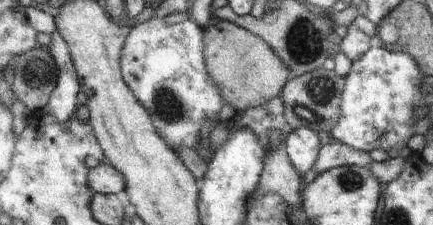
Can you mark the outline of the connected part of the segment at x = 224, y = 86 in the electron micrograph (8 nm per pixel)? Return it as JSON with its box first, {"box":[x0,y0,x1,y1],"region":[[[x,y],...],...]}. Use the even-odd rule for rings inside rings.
{"box":[203,20,290,112],"region":[[[227,20],[213,21],[213,25],[205,23],[203,31],[206,67],[218,86],[224,105],[230,105],[236,112],[258,108],[267,105],[285,89],[290,70],[266,40]]]}

